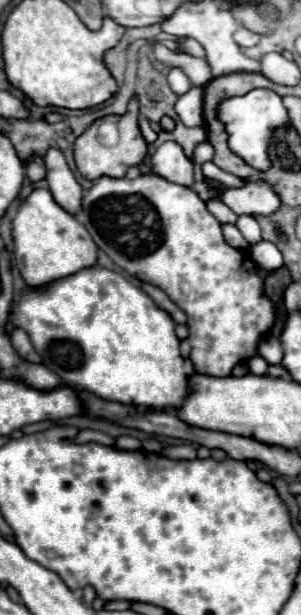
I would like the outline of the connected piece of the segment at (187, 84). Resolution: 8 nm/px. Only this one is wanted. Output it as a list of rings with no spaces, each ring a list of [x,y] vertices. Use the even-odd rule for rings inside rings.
[[[171,68],[169,74],[167,74],[167,82],[169,82],[171,90],[173,90],[175,94],[179,94],[179,96],[185,94],[185,92],[189,92],[189,90],[193,88],[191,80],[187,78],[187,74],[185,74],[181,68]]]

